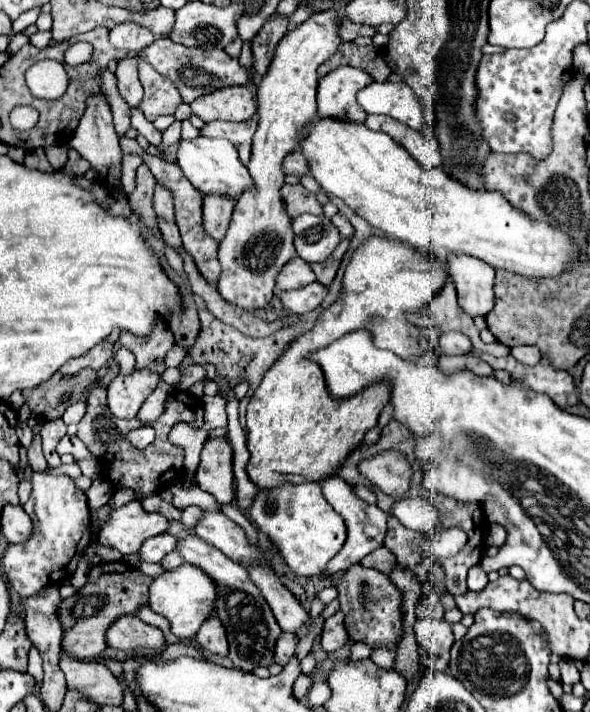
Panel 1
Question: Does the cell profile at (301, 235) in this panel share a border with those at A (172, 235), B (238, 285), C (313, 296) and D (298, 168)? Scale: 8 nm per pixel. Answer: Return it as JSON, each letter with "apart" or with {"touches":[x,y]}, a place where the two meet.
{"A":"apart","B":{"touches":[293,236]},"C":"apart","D":"apart"}

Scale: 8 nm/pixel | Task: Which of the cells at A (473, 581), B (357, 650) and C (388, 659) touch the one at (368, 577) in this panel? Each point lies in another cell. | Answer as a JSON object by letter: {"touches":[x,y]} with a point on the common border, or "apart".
{"A":"apart","B":{"touches":[365,643]},"C":{"touches":[384,648]}}

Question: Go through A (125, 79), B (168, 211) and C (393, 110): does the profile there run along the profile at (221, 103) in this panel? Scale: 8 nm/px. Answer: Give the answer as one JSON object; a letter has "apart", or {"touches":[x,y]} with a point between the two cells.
{"A":"apart","B":"apart","C":"apart"}

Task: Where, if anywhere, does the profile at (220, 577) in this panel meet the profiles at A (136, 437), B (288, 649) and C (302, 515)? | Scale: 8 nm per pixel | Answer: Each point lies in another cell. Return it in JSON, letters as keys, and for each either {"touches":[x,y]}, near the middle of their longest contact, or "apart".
{"A":"apart","B":{"touches":[274,646]},"C":"apart"}

